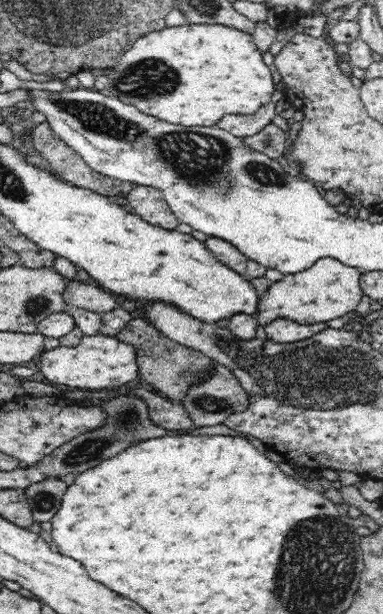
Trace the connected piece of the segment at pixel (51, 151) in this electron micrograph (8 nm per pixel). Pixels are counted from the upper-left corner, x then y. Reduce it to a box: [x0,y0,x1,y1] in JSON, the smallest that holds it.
[30,123,135,197]

